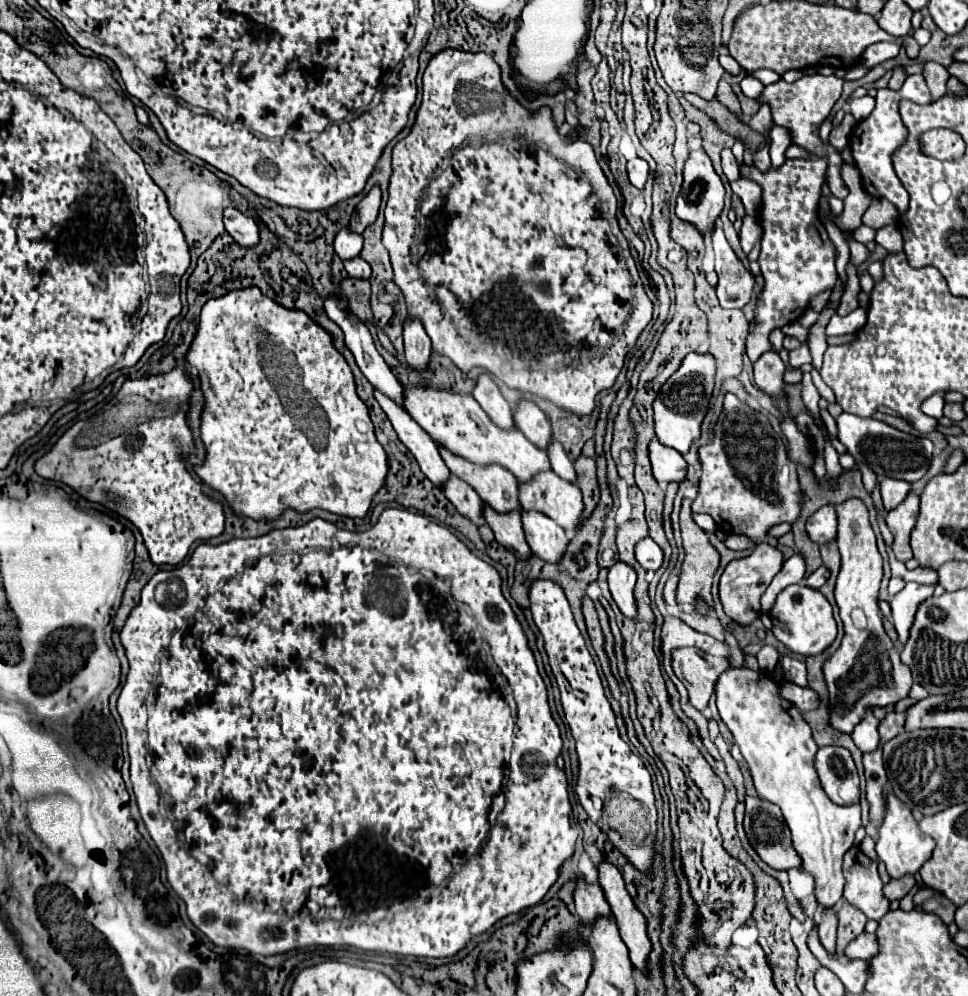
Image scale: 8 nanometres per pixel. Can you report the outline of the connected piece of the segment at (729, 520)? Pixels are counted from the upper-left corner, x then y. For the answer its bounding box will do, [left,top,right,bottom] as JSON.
[692,393,800,543]

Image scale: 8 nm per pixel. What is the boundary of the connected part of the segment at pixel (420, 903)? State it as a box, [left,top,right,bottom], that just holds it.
[118,507,578,957]

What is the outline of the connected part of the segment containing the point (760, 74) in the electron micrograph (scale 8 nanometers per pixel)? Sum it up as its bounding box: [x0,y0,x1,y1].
[746,69,780,87]

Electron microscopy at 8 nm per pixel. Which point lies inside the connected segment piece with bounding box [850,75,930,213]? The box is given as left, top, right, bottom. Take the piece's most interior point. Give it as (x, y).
(873, 140)

